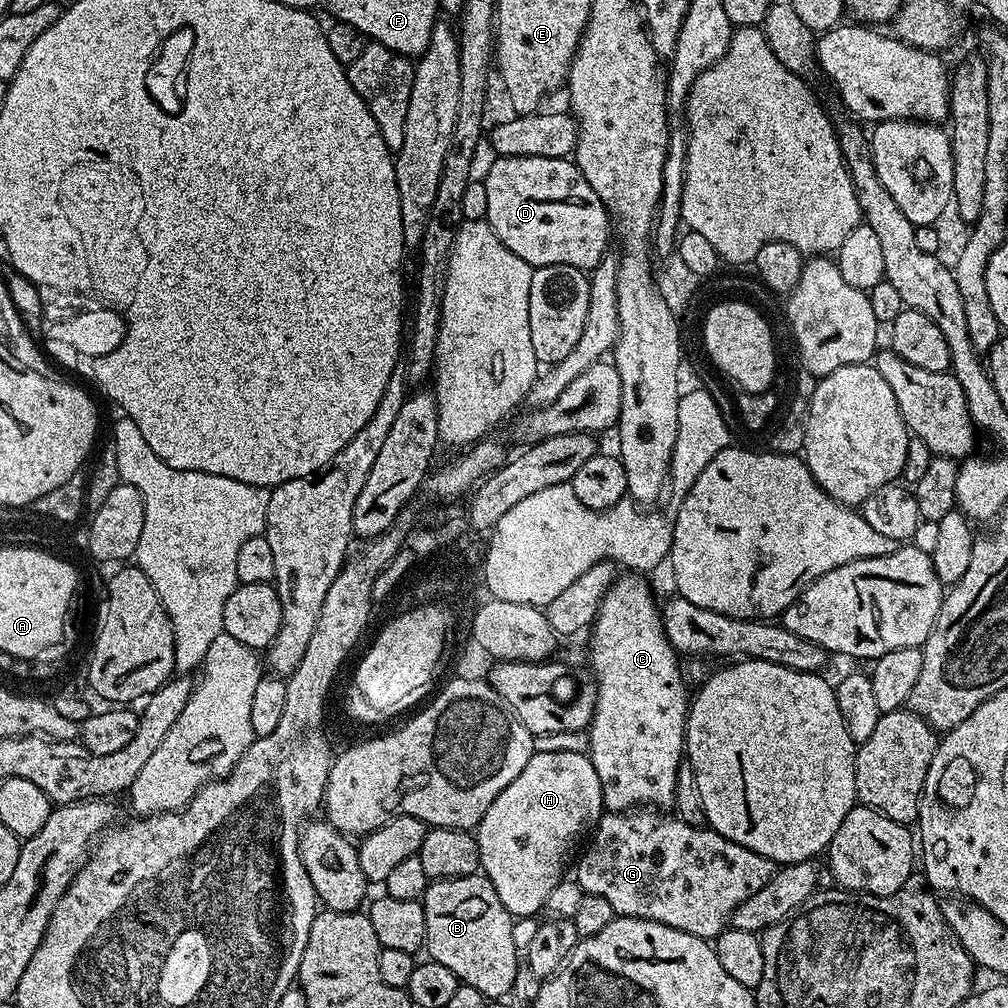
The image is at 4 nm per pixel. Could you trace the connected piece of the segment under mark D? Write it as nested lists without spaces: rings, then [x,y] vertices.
[[[496,156],[488,173],[482,176],[486,186],[486,219],[496,237],[522,262],[531,264],[533,269],[542,266],[574,266],[591,270],[609,251],[610,217],[604,209],[602,198],[594,194],[594,186],[586,182],[580,167],[565,158],[526,158],[525,156]]]

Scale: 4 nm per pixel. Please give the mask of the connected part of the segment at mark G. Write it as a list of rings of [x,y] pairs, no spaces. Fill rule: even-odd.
[[[629,810],[601,815],[594,825],[596,833],[588,849],[579,853],[580,861],[579,856],[575,861],[574,879],[584,893],[606,898],[616,916],[662,922],[674,926],[674,930],[711,941],[724,931],[732,911],[770,882],[774,865],[770,858],[762,858],[762,854],[754,854],[754,850],[730,842],[730,838],[712,828],[687,824],[669,816],[660,810]]]

